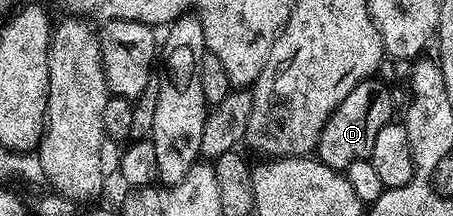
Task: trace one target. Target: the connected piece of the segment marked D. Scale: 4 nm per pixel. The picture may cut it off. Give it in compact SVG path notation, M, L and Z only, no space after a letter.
M377 79L360 80L355 90L351 90L351 94L347 94L347 98L339 102L319 134L315 149L316 159L338 170L351 166L351 162L369 159L375 146L375 134L379 134L379 130L383 130L383 126L387 126L394 119L393 96L389 93L388 86Z

